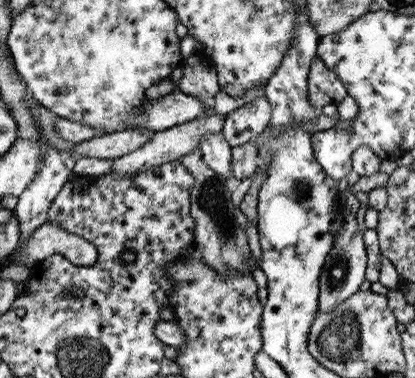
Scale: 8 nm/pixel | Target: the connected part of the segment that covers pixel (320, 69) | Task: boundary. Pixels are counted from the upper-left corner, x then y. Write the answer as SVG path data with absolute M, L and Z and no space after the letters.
M319 56L313 57L311 61L307 93L309 103L319 110L324 105L337 106L348 95L337 74L327 68Z

